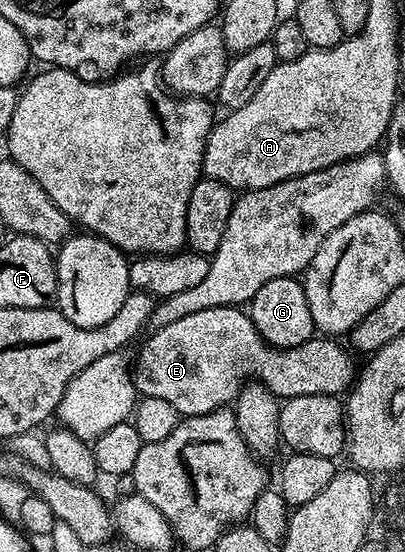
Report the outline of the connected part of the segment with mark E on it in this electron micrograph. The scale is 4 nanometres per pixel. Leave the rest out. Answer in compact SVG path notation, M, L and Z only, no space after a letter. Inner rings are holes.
M231 305L195 311L195 315L183 315L183 319L175 319L175 323L167 323L167 327L152 330L148 335L149 338L146 336L140 342L141 350L138 351L137 361L135 357L135 364L131 369L133 385L141 397L164 399L171 403L171 407L175 407L175 411L182 418L207 415L216 409L226 408L236 398L246 379L261 382L278 399L299 395L337 397L352 386L359 369L358 362L353 362L354 354L344 344L341 346L337 342L340 340L330 339L325 335L314 335L307 343L299 343L299 347L280 349L278 345L269 345L253 326L248 312L244 308Z

